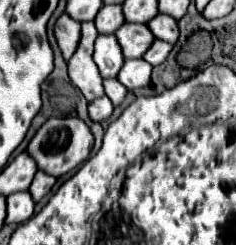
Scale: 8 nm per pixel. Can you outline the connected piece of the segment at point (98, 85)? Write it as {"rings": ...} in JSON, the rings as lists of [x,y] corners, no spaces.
{"rings":[[[84,21],[80,45],[76,53],[72,55],[72,59],[68,61],[68,75],[72,83],[86,95],[88,101],[94,101],[104,95],[104,87],[102,87],[104,79],[92,59],[96,37],[98,37],[98,31],[96,31],[94,21]]]}

